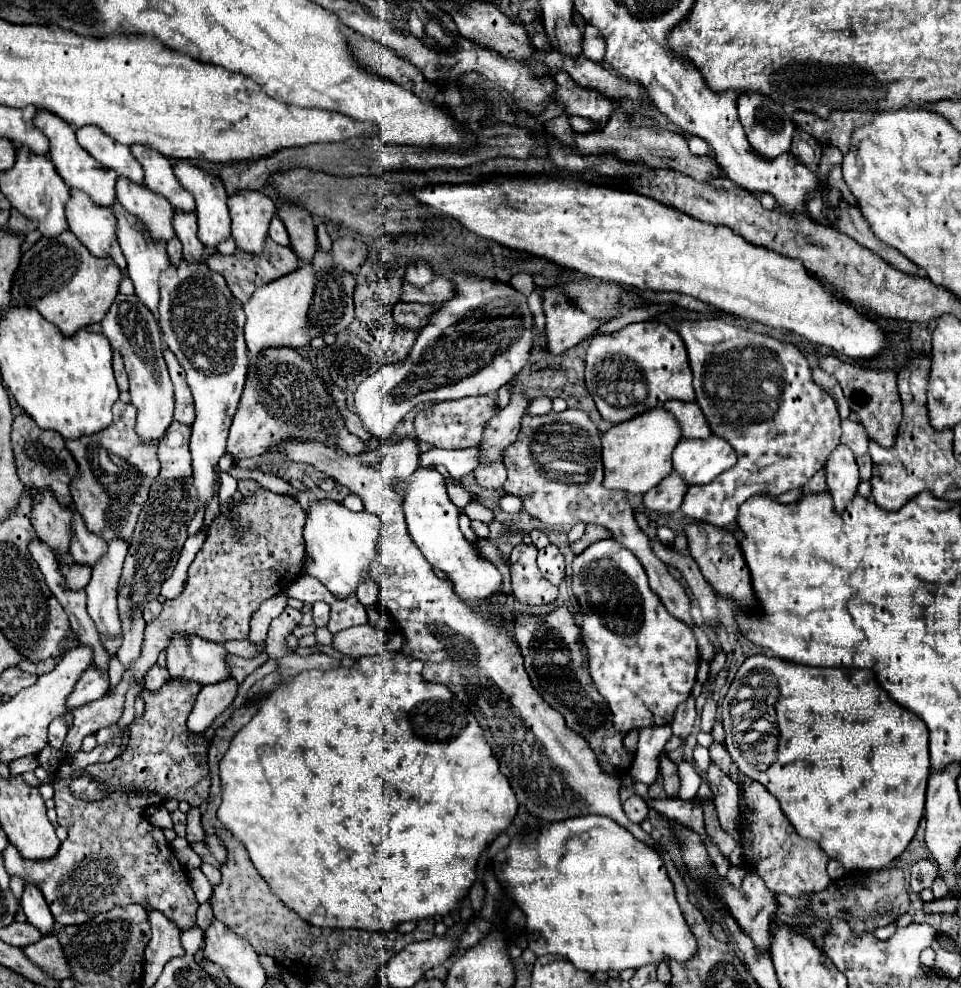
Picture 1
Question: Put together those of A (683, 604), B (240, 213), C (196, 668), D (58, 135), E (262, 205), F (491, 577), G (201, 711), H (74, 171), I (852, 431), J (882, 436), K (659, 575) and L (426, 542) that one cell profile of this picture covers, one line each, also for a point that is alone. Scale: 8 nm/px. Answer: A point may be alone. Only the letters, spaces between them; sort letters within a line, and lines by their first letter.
A K
B E
C
D H
F L
G
I
J

